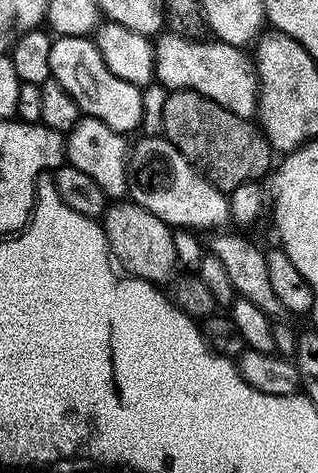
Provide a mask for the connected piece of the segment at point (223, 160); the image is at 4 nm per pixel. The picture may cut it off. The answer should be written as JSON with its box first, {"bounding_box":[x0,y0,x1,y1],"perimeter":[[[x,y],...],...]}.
{"bounding_box":[162,88,275,194],"perimeter":[[[178,88],[170,91],[163,102],[162,133],[165,139],[179,150],[179,154],[183,154],[183,158],[187,158],[198,174],[206,176],[220,192],[226,194],[243,183],[260,181],[261,175],[270,171],[275,160],[269,141],[249,123],[246,117],[231,114],[231,110],[219,106],[219,102],[195,90]]]}

